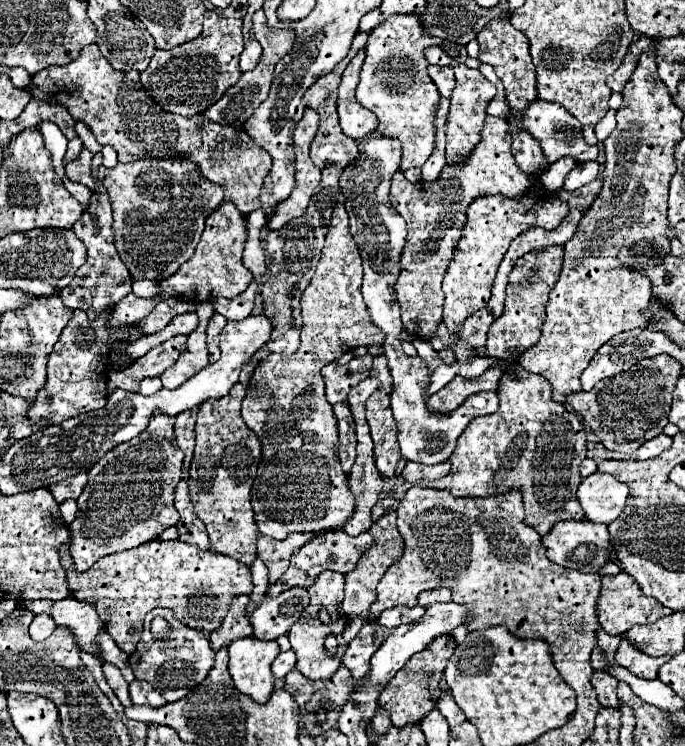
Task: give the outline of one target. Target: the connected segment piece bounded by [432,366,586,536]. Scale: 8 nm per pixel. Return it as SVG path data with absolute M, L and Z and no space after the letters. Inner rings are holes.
M516 366L500 378L498 398L500 406L494 414L474 418L460 434L456 450L450 456L452 472L442 480L432 482L432 488L448 490L458 498L486 498L518 490L522 492L526 510L524 522L532 526L540 536L546 536L560 520L582 520L584 512L576 500L576 488L582 482L578 468L580 462L586 458L584 422L572 410L552 400L552 386L546 378L526 372L522 366Z

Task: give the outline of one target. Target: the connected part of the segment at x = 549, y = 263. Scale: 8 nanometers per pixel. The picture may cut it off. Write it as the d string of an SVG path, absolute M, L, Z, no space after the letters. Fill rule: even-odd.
M548 246L542 250L532 250L526 252L524 256L520 256L510 272L510 280L508 280L508 288L506 288L506 306L500 318L496 318L490 324L488 330L488 342L486 342L486 354L492 358L500 358L500 360L518 360L520 354L528 348L534 346L540 338L540 326L544 322L544 308L548 302L548 294L554 288L558 276L560 276L560 268L562 268L562 246Z

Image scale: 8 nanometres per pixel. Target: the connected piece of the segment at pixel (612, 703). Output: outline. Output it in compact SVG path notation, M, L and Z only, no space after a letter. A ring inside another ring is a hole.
M594 672L592 686L596 688L596 694L598 694L598 700L600 700L602 706L620 708L620 700L618 700L617 696L618 680L616 680L616 676L610 676L608 672Z

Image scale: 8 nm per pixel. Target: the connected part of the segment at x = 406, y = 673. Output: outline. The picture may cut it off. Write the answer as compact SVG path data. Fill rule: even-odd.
M448 634L438 636L436 640L432 640L432 644L428 644L428 648L424 648L422 652L412 656L408 660L408 664L404 664L404 668L400 668L388 684L382 686L378 704L390 714L390 720L394 726L402 728L406 724L418 724L424 716L428 716L428 712L432 712L436 708L438 700L444 694L444 690L440 688L440 680L444 676L444 668L450 660L454 648L456 648L456 644L454 644L454 640L450 640Z

